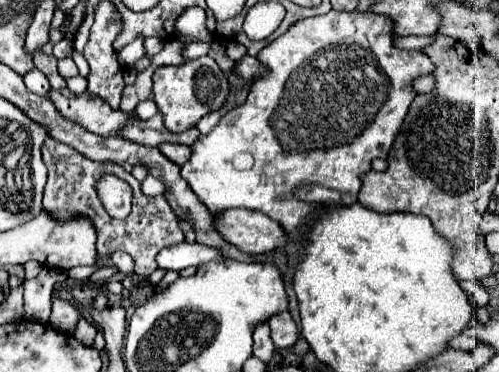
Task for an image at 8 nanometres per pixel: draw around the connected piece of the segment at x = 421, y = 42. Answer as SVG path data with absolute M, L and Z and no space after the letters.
M397 37L397 47L405 47L405 49L425 49L435 41L435 37Z

